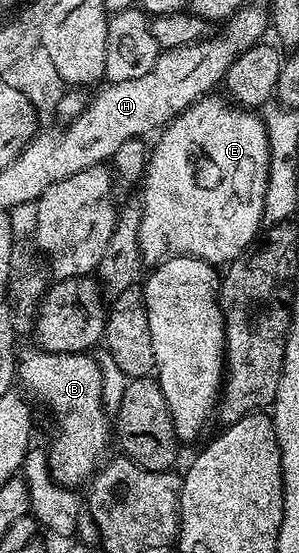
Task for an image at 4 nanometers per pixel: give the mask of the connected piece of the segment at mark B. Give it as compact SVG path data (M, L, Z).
M36 348L22 349L17 359L16 377L30 395L33 393L49 409L57 425L53 443L47 446L47 465L53 479L61 487L77 488L80 482L88 483L106 457L105 445L109 438L111 442L111 418L106 410L101 366L96 357L89 352L52 354Z

